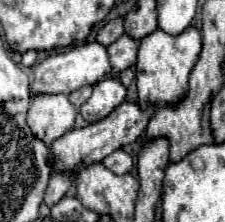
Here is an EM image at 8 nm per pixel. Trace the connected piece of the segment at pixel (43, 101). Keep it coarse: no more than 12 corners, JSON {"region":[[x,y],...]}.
{"region":[[35,93],[27,125],[47,145],[77,109],[63,93]]}

